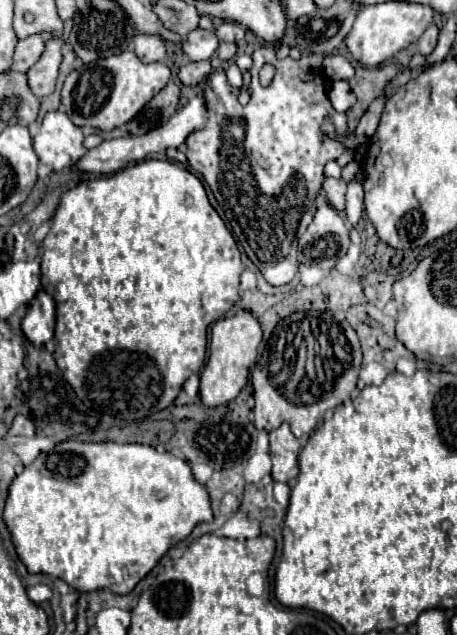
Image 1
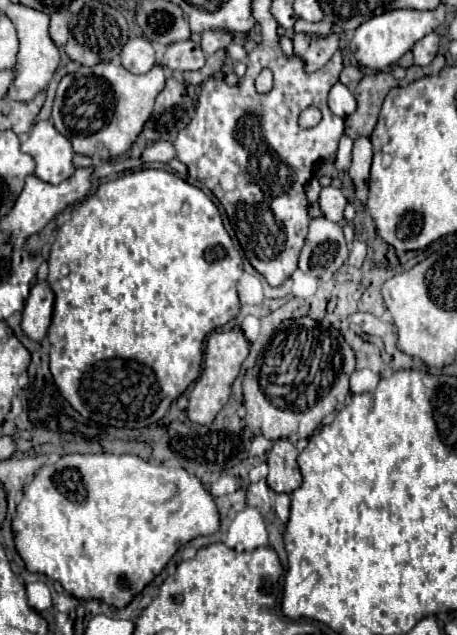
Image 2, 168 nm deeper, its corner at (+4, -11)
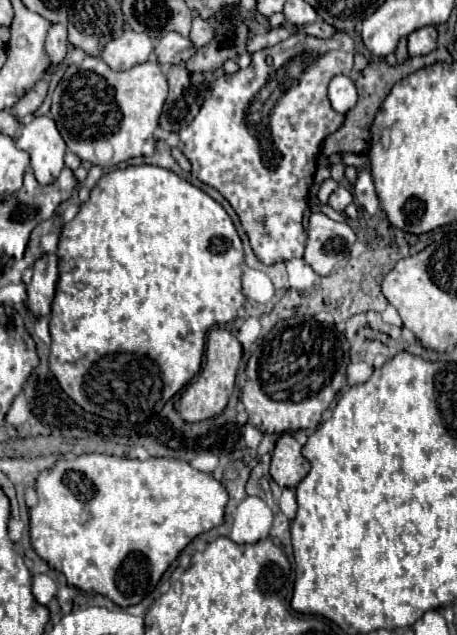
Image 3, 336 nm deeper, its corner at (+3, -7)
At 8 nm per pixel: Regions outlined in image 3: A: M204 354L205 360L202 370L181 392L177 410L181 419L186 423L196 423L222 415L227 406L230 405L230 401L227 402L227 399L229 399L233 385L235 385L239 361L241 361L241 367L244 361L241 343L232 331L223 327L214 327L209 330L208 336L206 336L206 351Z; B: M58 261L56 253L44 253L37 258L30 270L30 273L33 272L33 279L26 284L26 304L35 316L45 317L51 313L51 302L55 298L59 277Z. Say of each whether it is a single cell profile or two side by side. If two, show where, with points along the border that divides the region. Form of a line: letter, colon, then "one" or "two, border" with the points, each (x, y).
A: one
B: one

